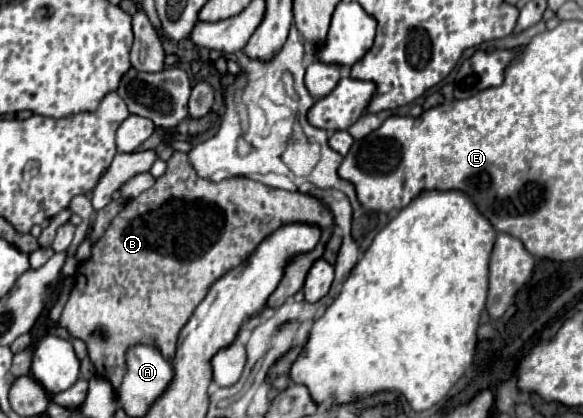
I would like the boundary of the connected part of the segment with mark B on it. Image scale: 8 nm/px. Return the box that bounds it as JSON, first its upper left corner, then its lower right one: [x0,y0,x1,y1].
[59,152,333,390]

